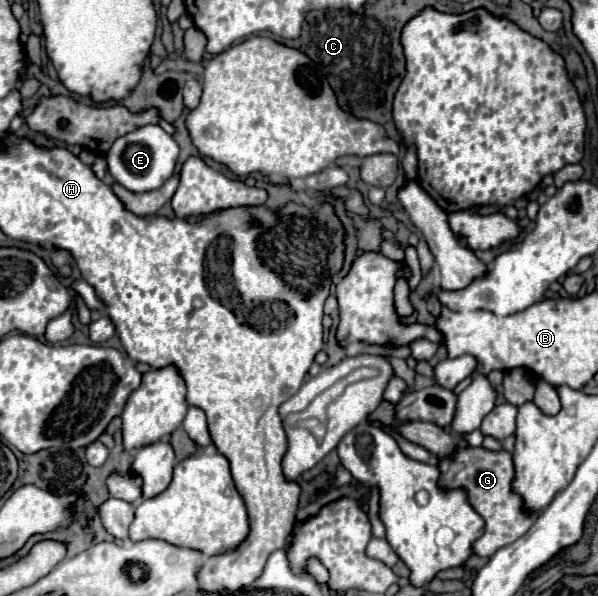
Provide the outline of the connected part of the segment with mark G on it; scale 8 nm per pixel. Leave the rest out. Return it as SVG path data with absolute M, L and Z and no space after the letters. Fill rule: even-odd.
M460 447L454 457L448 457L444 461L438 461L440 467L440 485L444 489L454 489L454 487L466 487L468 491L468 501L470 505L478 511L478 515L484 519L484 535L474 541L472 549L480 557L490 557L496 553L496 549L514 543L520 539L530 527L536 515L526 515L522 509L520 495L512 493L510 483L512 483L512 455L508 451L492 453L484 447Z

